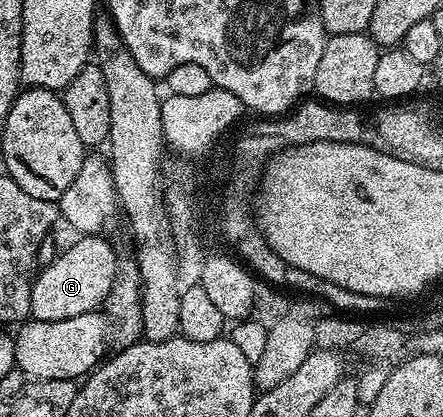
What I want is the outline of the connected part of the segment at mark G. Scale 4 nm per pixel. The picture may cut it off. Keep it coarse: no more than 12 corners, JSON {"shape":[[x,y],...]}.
{"shape":[[80,236],[33,277],[37,322],[99,311],[116,250]]}

